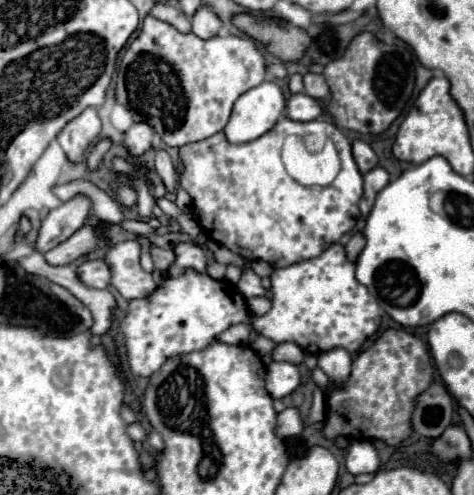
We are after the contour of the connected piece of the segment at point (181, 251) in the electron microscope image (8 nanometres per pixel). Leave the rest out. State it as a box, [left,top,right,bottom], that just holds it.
[167,240,207,278]

